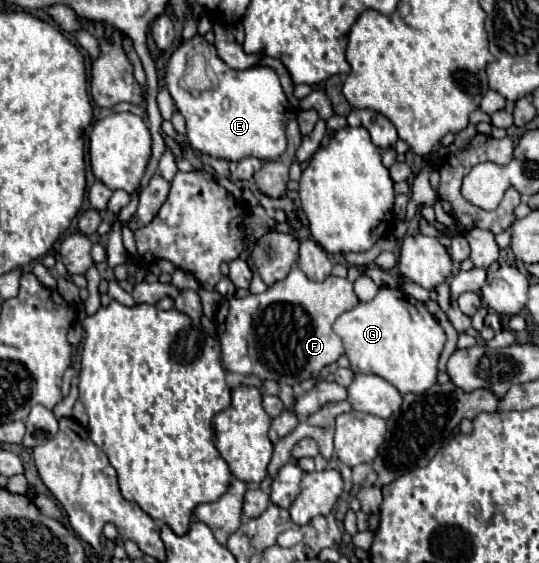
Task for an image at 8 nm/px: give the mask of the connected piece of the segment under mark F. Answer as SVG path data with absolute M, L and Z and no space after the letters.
M297 266L281 282L265 292L225 299L215 320L223 348L223 366L241 376L255 375L261 380L277 380L289 386L317 376L325 366L337 362L343 354L343 342L333 332L335 318L359 304L353 284L347 278L329 276L323 282L311 282Z

